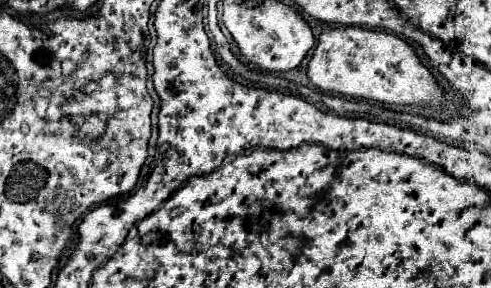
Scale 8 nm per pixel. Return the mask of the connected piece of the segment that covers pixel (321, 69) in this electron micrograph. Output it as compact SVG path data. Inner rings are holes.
M339 27L323 31L317 39L307 75L319 91L353 99L423 107L439 107L445 103L443 91L439 89L435 77L421 65L413 47L401 37L383 31L363 27Z

